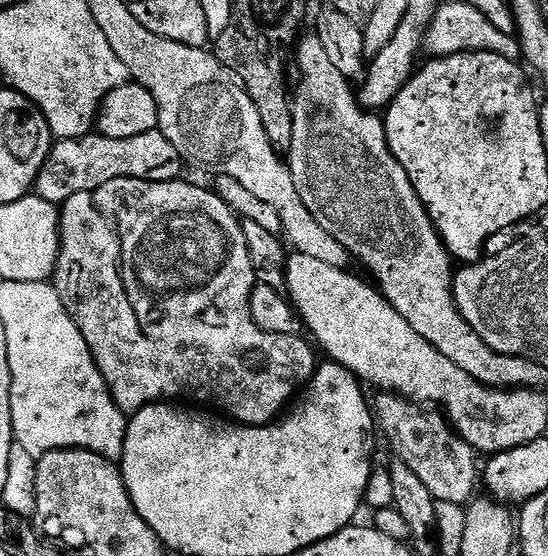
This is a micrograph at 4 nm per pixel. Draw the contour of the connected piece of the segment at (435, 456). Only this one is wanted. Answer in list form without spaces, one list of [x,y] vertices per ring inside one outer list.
[[[380,391],[374,397],[374,417],[379,432],[392,444],[395,460],[406,463],[437,501],[467,506],[478,489],[478,454],[456,434],[447,416],[432,407],[399,397],[397,393]]]

